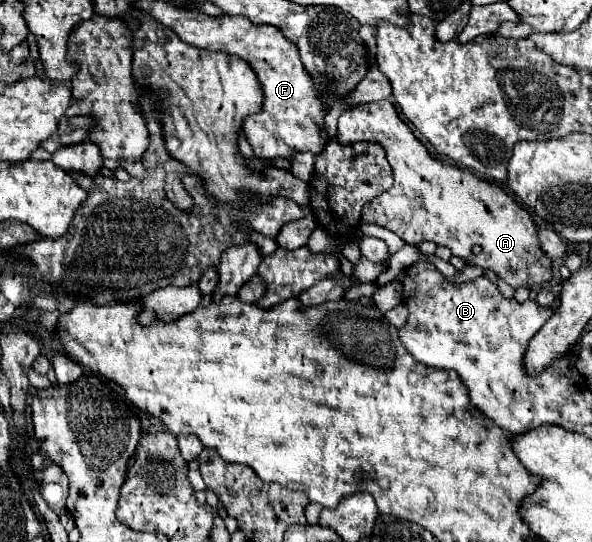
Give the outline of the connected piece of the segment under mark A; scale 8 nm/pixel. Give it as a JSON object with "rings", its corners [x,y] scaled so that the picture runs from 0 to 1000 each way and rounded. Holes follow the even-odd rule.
{"rings":[[[647,183],[588,197],[574,212],[568,256],[578,268],[605,260],[639,264],[655,286],[666,341],[659,352],[649,352],[618,375],[611,389],[615,411],[645,415],[693,452],[709,452],[716,445],[750,452],[797,489],[834,500],[868,533],[878,526],[899,530],[932,511],[932,482],[912,463],[905,415],[895,393],[882,386],[841,338],[814,327],[807,330],[787,312],[774,312],[730,290],[699,253],[693,234],[676,220],[662,186]],[[804,452],[811,456],[807,474],[797,467]]]}

